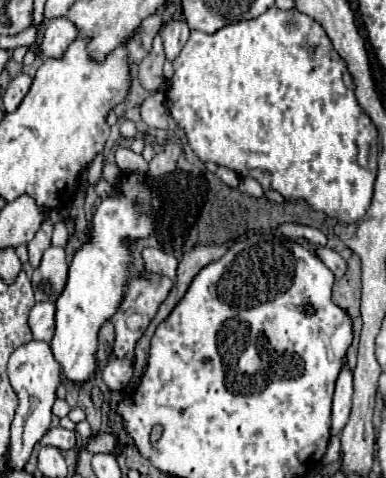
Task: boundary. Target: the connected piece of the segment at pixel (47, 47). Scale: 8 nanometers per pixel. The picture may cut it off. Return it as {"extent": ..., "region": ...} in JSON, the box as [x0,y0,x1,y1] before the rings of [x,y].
{"extent":[40,18,78,58],"region":[[[54,18],[46,22],[46,32],[40,44],[42,56],[62,58],[62,54],[76,40],[76,36],[78,36],[78,30],[68,18]]]}

